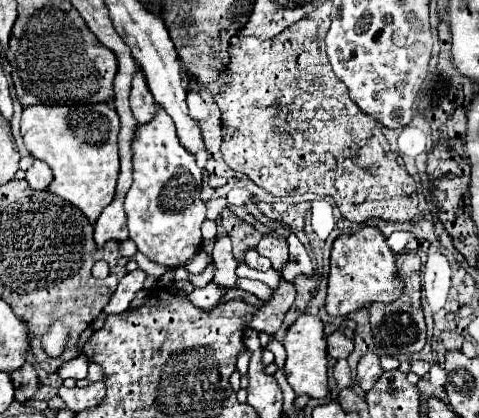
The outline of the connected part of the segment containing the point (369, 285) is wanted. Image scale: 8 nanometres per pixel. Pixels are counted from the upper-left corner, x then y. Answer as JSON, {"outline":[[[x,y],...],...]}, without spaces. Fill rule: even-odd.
{"outline":[[[365,226],[353,234],[341,234],[335,238],[327,288],[327,312],[331,316],[347,316],[371,302],[393,302],[401,292],[403,282],[395,276],[395,256],[379,228]]]}

